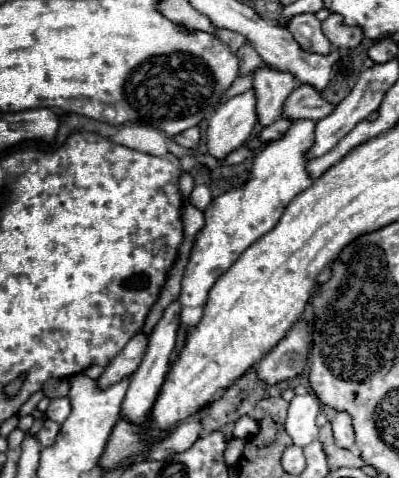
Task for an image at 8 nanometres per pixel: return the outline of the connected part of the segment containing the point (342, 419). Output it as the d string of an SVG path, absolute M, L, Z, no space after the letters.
M337 412L337 416L333 418L333 438L335 444L339 448L353 448L355 446L355 434L353 434L353 426L351 426L351 418L345 412Z

